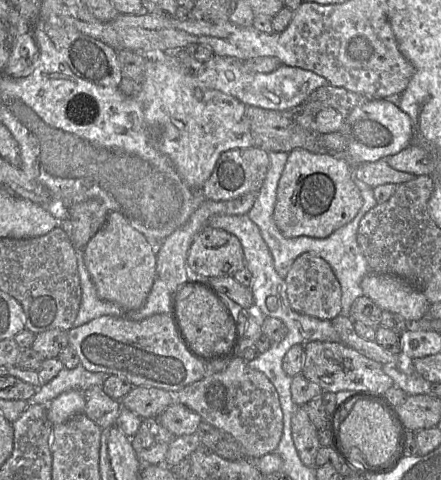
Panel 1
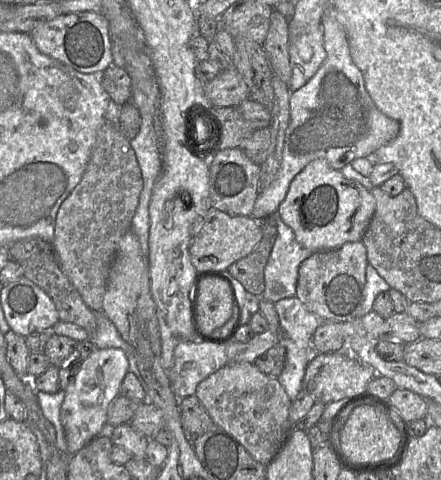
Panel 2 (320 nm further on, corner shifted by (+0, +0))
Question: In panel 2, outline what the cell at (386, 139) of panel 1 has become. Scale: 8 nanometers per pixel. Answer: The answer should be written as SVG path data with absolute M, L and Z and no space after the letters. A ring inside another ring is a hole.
M331 5L326 7L320 27L324 33L326 59L304 86L290 93L290 123L286 131L281 166L271 185L259 193L252 212L255 220L265 220L277 213L292 181L311 161L323 158L333 169L341 170L357 158L370 156L394 140L400 131L399 122L382 113L367 92L363 73L352 60L346 32L339 24Z

